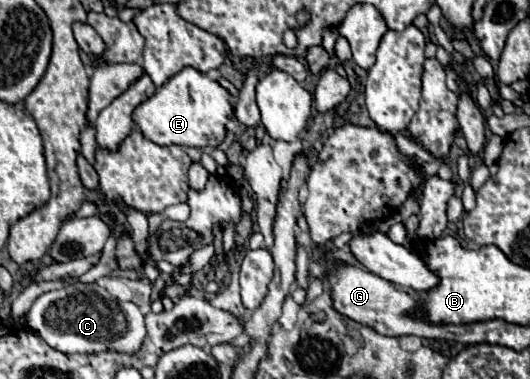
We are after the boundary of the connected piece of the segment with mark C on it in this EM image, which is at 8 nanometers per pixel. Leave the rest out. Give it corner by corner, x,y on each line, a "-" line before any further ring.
76,283
58,291
40,295
28,311
28,327
36,331
50,347
62,353
126,351
134,353
146,337
144,315
134,303
120,303
96,283

